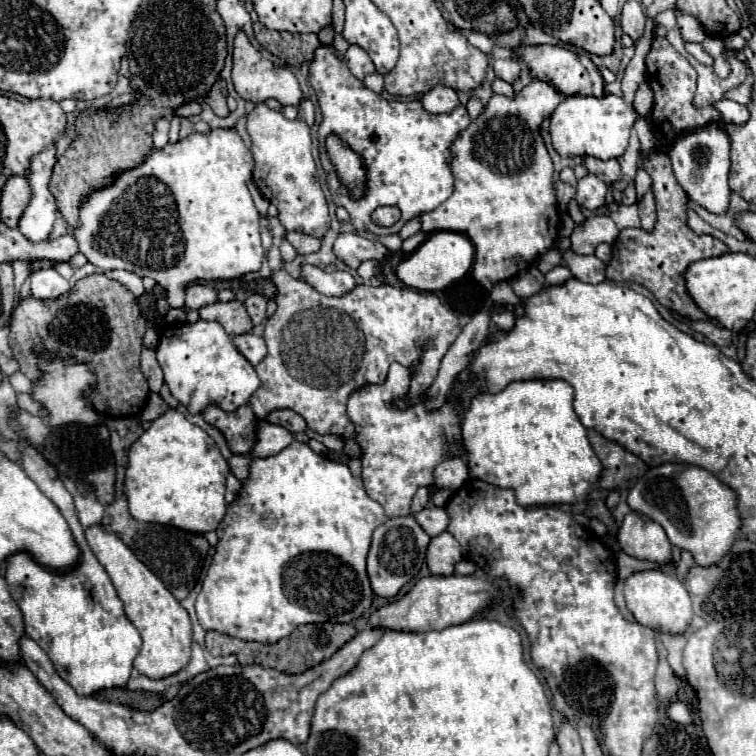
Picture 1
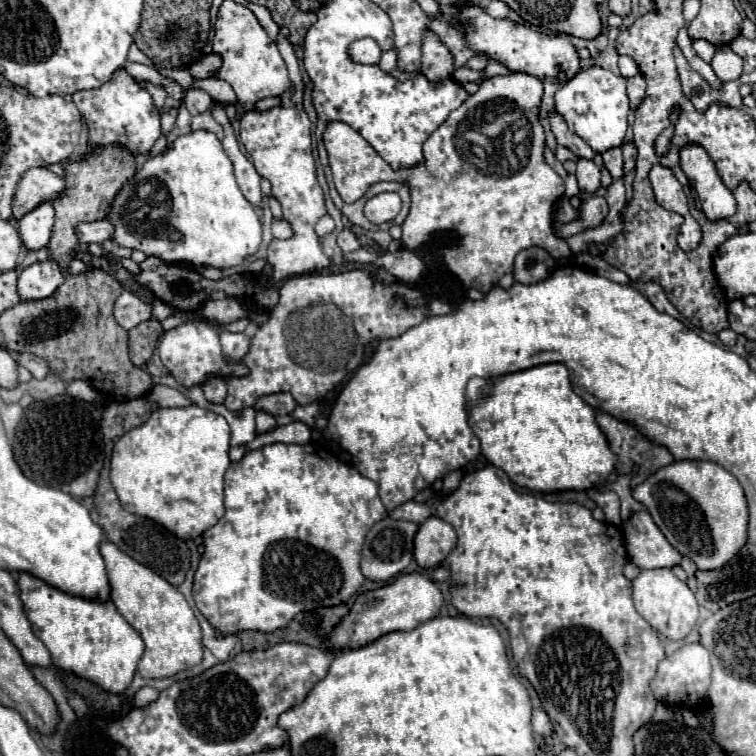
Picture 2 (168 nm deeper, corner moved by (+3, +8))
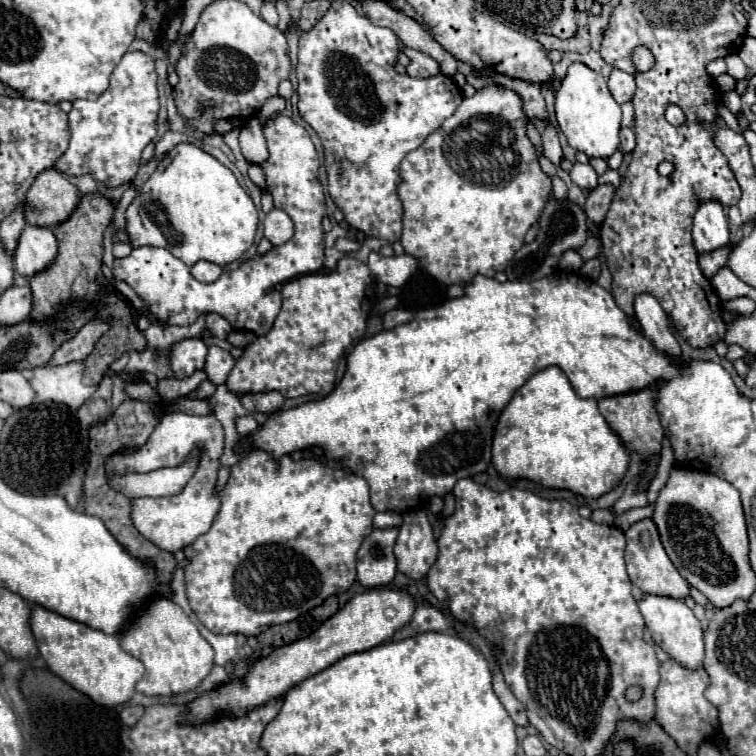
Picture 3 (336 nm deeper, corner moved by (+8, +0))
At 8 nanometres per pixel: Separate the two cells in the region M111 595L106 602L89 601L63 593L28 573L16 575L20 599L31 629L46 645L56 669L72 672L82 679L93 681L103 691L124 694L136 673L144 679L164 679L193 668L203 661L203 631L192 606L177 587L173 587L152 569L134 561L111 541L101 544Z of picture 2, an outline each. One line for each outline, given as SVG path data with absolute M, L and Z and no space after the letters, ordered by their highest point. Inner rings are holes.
M111 541L101 544L111 595L109 600L127 624L142 637L145 651L137 665L144 679L164 679L193 668L203 661L203 631L192 606L177 587L173 587L152 569L134 561Z
M19 573L16 578L26 618L30 620L34 635L46 645L52 658L52 665L56 669L72 672L82 679L93 681L107 693L124 694L134 680L145 645L142 637L139 637L135 629L118 613L112 600L89 601L68 595L28 573Z

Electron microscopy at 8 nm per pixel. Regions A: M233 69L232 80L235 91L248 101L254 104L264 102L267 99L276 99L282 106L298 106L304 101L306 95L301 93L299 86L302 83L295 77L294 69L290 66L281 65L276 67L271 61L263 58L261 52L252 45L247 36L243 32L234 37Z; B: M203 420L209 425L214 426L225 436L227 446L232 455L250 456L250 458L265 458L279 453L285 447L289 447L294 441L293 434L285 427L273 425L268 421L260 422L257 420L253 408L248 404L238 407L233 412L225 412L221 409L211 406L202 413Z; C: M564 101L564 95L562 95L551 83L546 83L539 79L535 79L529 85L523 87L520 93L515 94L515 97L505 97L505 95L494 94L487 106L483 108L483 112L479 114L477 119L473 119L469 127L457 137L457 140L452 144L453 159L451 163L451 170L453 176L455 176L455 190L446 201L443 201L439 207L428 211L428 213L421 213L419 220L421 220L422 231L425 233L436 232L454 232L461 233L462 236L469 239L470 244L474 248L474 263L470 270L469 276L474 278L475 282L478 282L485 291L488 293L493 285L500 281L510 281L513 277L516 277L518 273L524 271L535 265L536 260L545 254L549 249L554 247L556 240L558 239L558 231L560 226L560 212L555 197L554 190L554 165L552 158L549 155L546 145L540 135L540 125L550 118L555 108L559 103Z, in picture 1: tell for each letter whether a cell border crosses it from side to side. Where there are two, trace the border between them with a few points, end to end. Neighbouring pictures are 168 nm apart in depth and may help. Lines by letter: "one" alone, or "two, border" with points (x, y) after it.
A: one
B: two, border (259, 421), (256, 442), (249, 453), (250, 455)
C: one

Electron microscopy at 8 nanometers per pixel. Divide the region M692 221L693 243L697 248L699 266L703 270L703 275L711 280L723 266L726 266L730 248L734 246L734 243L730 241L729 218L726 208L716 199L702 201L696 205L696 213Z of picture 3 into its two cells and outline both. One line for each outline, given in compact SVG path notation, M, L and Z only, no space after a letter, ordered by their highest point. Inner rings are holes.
M708 199L696 205L692 221L693 243L698 254L724 248L731 242L726 208L716 199Z
M729 242L724 248L717 248L713 252L698 254L699 266L707 279L711 280L723 266L726 266L730 248L733 246L734 243Z

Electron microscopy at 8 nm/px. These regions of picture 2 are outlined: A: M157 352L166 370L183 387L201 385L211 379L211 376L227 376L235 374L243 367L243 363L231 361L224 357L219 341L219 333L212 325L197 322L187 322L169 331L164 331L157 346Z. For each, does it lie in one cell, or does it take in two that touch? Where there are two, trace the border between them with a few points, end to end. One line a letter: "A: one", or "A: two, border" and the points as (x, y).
A: one

